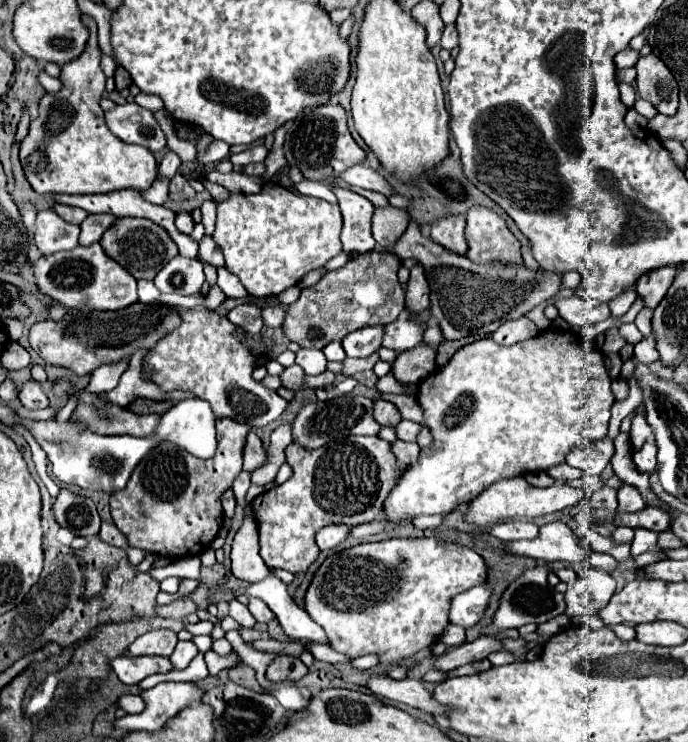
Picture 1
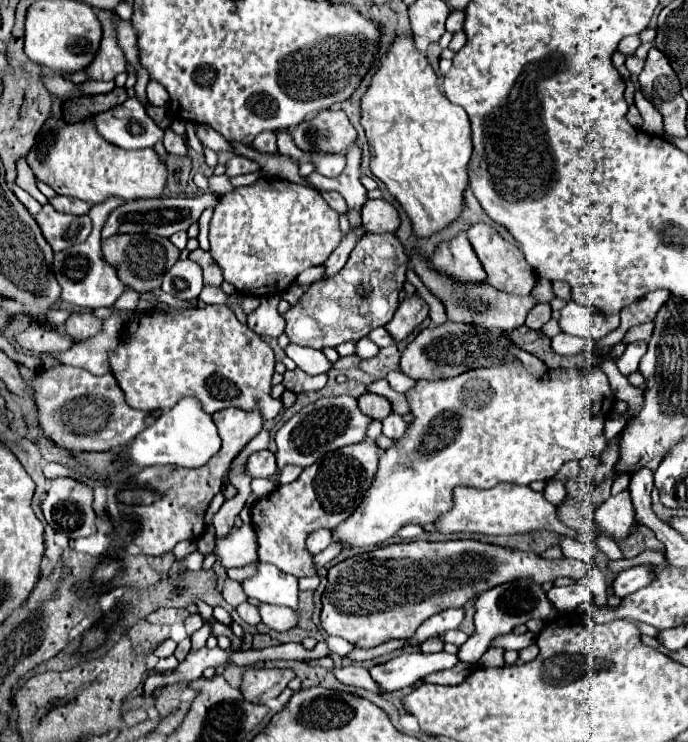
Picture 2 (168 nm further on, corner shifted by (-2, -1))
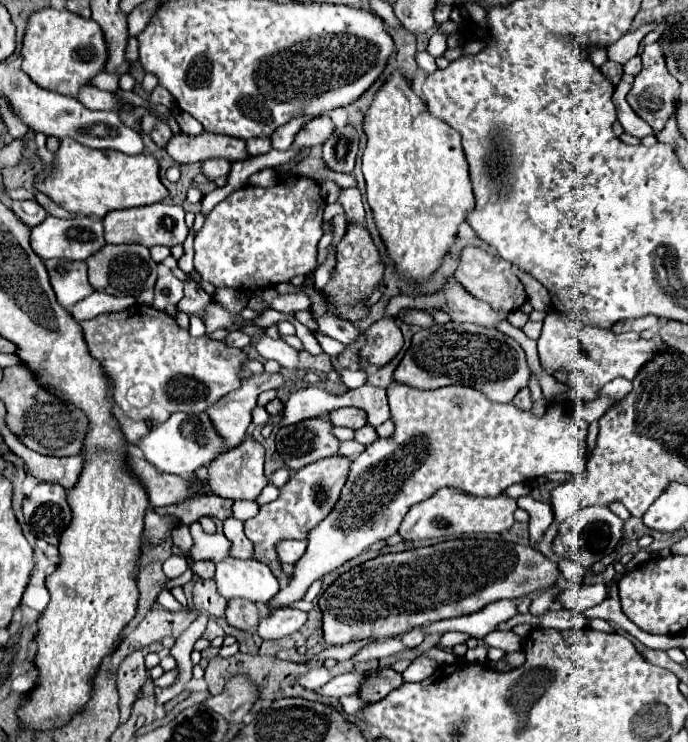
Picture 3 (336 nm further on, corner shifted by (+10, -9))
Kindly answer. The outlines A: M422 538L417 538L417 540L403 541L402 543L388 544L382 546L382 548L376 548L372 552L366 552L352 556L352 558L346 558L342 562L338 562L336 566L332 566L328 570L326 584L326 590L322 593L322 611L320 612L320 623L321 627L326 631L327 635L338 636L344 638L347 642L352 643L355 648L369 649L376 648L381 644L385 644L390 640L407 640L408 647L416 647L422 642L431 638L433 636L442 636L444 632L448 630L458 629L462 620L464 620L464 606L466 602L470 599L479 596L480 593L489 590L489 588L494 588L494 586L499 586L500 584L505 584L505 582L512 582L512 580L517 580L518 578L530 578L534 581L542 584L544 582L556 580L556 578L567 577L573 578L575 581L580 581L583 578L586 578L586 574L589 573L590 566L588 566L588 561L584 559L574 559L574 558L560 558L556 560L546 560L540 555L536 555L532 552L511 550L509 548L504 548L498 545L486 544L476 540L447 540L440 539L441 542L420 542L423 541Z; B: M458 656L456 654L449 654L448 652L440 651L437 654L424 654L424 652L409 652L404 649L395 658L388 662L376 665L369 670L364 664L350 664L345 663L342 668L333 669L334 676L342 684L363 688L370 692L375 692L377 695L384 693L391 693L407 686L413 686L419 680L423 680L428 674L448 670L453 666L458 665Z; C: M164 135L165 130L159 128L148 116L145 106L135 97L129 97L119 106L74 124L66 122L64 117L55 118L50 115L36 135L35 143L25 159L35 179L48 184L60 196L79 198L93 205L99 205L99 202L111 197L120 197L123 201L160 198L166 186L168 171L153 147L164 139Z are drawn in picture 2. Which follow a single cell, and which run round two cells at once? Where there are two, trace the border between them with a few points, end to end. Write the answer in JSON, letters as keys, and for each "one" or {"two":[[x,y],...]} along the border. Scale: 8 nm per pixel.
{"A":{"two":[[461,607],[448,607],[432,615],[407,641]]},"B":{"two":[[369,670],[368,672],[372,679],[384,692]]},"C":{"two":[[92,118],[95,128],[115,145],[125,149],[152,147]]}}

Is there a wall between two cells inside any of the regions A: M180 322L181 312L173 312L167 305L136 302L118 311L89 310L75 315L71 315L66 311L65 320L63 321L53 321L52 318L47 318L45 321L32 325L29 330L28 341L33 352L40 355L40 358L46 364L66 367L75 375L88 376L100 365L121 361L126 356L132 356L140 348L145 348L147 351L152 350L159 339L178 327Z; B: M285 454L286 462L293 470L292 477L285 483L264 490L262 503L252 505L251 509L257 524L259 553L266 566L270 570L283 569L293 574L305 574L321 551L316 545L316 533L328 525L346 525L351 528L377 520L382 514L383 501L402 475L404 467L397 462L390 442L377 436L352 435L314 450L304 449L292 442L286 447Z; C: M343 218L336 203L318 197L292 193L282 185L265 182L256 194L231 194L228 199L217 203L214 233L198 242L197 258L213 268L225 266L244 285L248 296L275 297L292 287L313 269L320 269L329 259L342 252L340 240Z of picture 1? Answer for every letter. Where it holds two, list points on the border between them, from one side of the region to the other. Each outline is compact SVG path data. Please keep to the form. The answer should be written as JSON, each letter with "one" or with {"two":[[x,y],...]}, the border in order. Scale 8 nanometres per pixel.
{"A":"one","B":"one","C":{"two":[[211,235],[214,243],[221,250],[225,265]]}}

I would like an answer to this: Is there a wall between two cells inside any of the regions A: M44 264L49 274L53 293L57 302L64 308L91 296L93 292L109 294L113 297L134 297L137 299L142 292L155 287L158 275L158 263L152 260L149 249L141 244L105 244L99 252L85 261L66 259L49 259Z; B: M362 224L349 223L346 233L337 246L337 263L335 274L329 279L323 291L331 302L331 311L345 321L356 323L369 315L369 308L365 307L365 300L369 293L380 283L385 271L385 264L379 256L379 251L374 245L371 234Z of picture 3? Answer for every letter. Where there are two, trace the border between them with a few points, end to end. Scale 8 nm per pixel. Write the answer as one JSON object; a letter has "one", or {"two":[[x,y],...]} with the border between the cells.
{"A":{"two":[[85,261],[87,282],[95,291]]},"B":"one"}

